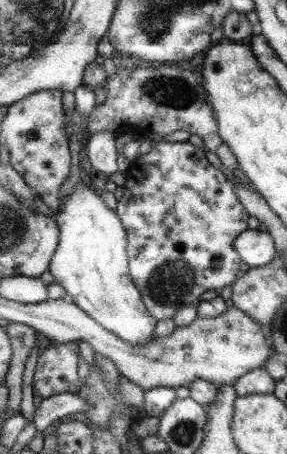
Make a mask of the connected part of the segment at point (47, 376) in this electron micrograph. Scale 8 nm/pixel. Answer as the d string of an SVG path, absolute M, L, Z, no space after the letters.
M77 342L57 343L38 356L32 391L39 398L55 394L77 393L81 382L77 378L79 362Z

